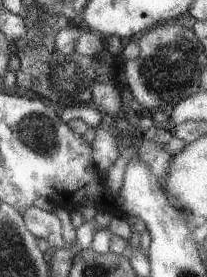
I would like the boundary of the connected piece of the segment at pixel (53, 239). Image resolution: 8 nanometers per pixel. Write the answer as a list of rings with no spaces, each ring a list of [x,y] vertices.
[[[27,206],[20,212],[25,228],[35,236],[43,238],[47,242],[49,251],[65,246],[65,242],[60,235],[60,224],[55,213],[48,213],[41,209]]]

